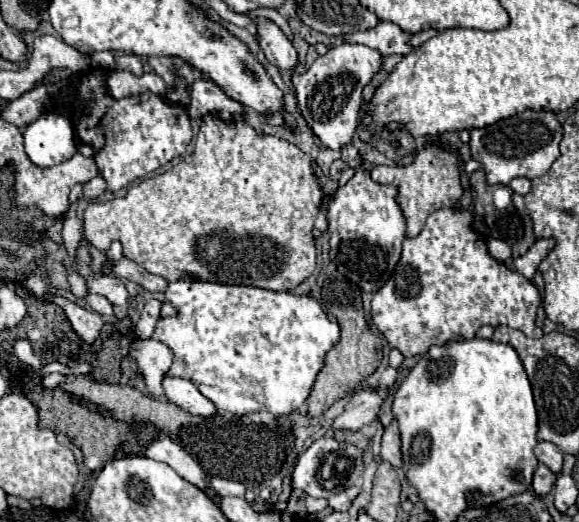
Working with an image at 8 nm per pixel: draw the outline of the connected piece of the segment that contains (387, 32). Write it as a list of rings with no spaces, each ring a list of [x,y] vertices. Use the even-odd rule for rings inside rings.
[[[381,22],[379,26],[375,26],[375,30],[365,30],[359,34],[347,34],[347,36],[341,36],[341,40],[371,46],[371,48],[379,50],[383,56],[389,56],[389,54],[405,56],[413,50],[413,46],[409,44],[411,36],[413,34],[401,30],[393,22]]]

